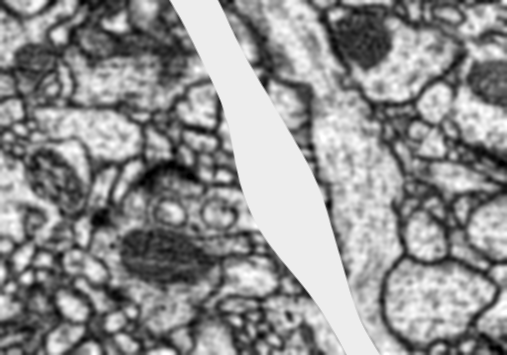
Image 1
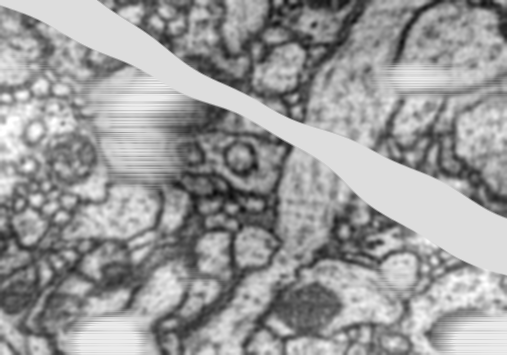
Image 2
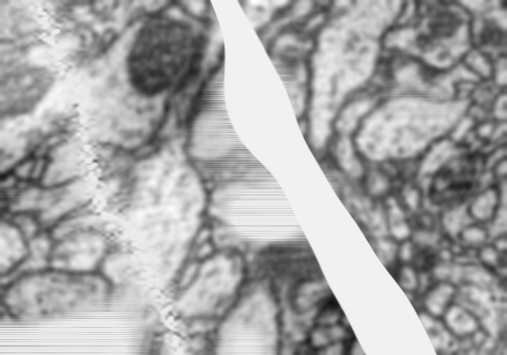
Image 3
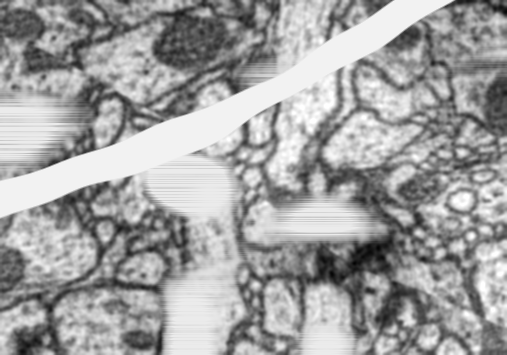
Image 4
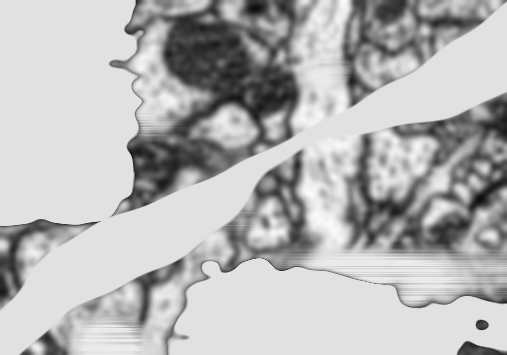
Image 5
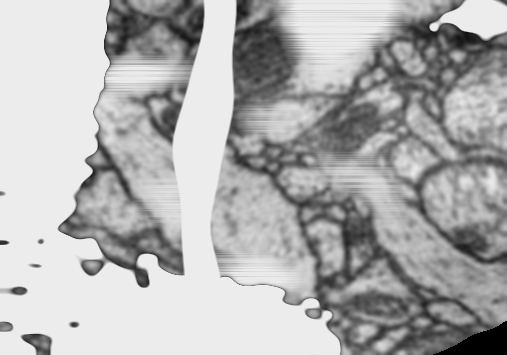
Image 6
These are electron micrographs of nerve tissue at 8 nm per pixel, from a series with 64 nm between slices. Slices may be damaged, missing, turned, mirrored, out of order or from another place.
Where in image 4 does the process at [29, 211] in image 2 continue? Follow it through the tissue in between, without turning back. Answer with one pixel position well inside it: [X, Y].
[471, 135]

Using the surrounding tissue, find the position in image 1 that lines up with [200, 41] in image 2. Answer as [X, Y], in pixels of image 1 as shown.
[159, 294]

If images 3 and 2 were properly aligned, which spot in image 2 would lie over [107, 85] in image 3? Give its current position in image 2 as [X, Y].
[354, 298]

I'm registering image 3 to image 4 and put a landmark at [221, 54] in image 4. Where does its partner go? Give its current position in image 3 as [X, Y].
[200, 67]

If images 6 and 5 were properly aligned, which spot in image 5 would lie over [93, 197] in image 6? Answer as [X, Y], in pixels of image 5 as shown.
[406, 146]

